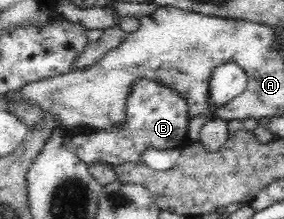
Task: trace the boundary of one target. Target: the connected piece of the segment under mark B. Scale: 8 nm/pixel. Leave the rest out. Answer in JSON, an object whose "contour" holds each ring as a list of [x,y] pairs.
{"contour":[[[139,79],[126,96],[124,124],[104,131],[77,126],[67,130],[64,145],[88,166],[101,162],[114,168],[125,162],[138,163],[145,150],[170,150],[188,143],[189,118],[187,102],[175,90],[154,80]]]}

